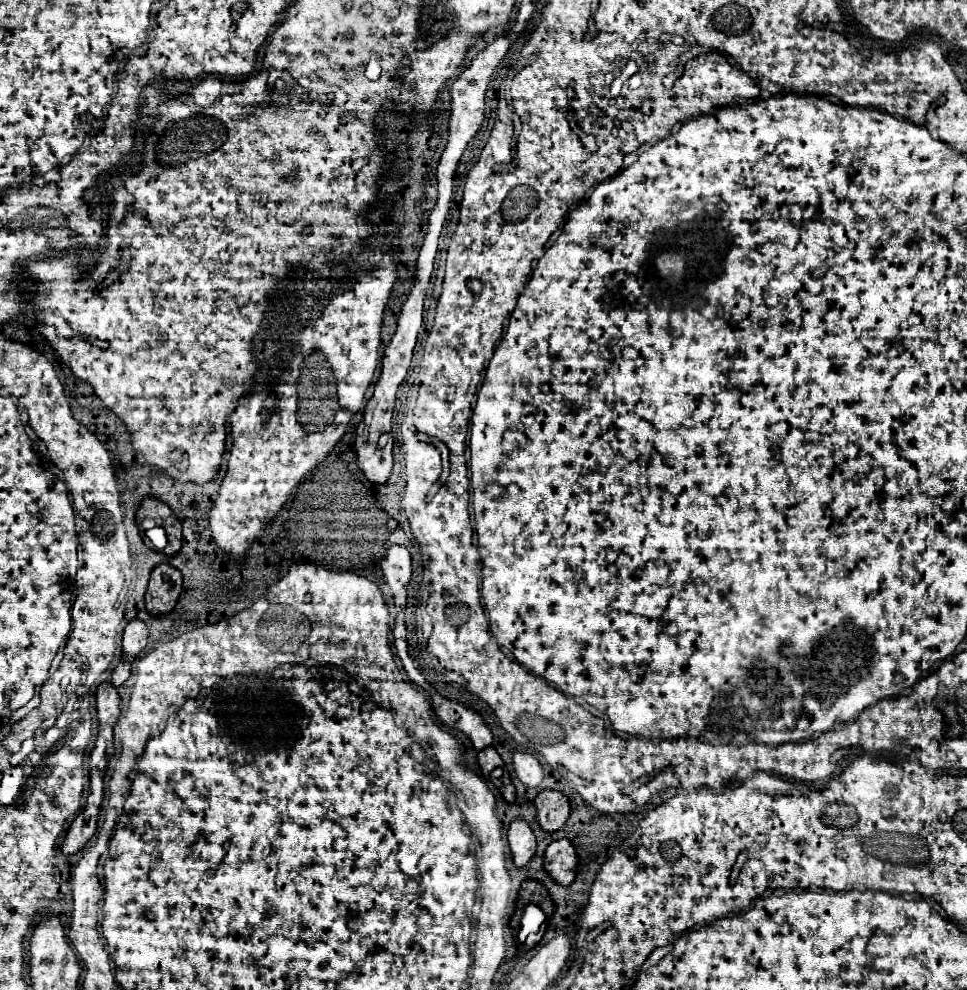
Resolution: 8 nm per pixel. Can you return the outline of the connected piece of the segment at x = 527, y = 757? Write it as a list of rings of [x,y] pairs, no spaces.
[[[514,752],[514,772],[516,772],[518,780],[528,788],[540,786],[542,778],[544,778],[542,764],[538,762],[536,756],[532,756],[528,752]]]

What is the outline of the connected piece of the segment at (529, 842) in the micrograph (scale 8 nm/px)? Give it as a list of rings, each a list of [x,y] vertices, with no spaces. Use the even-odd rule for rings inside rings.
[[[514,820],[508,828],[508,846],[512,860],[518,868],[524,868],[536,852],[536,838],[524,820]]]

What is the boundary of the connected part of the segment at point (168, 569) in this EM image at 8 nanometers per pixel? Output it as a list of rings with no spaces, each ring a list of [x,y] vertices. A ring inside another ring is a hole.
[[[160,564],[150,574],[146,592],[146,610],[152,616],[164,616],[174,610],[182,592],[182,576],[168,564]]]

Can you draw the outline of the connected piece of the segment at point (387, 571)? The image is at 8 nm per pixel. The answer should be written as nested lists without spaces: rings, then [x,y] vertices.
[[[390,546],[386,556],[380,560],[384,580],[392,590],[394,606],[406,606],[406,586],[412,576],[412,560],[406,546]]]

